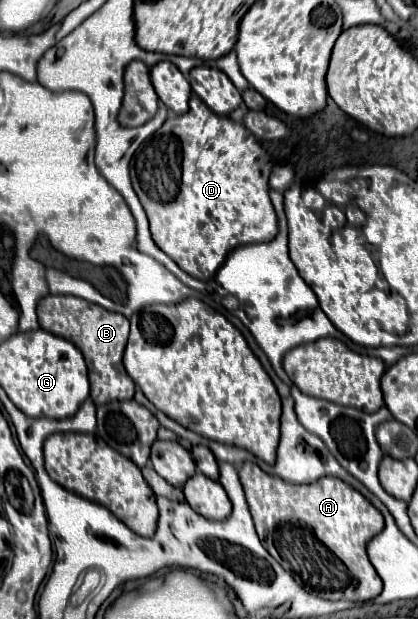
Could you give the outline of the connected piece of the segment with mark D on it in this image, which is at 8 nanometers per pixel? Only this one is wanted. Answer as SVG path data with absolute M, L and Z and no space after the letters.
M195 93L189 99L189 111L167 119L143 145L131 161L133 189L149 217L155 243L191 277L209 281L215 277L229 251L249 243L271 241L277 235L277 215L269 199L269 173L275 161L261 147L243 123L213 113Z

